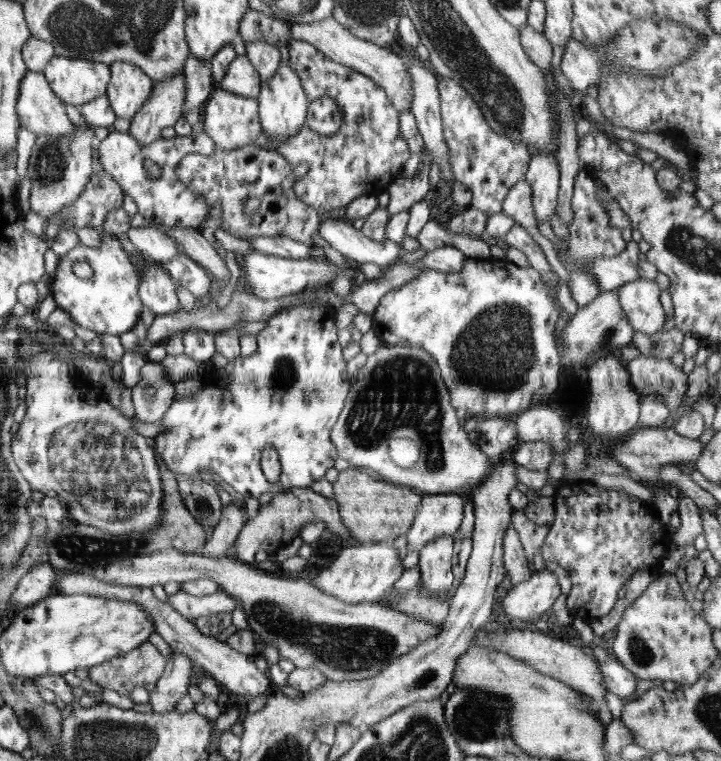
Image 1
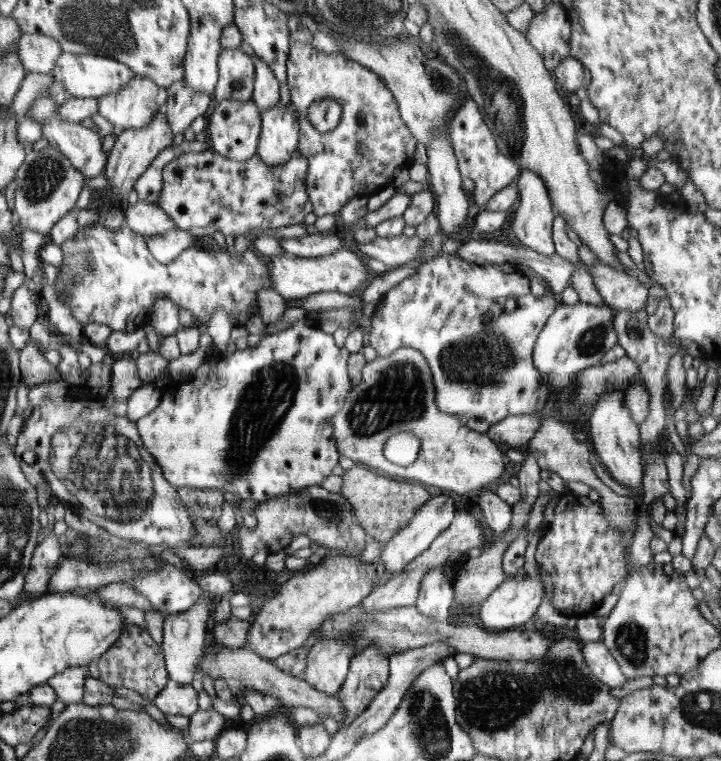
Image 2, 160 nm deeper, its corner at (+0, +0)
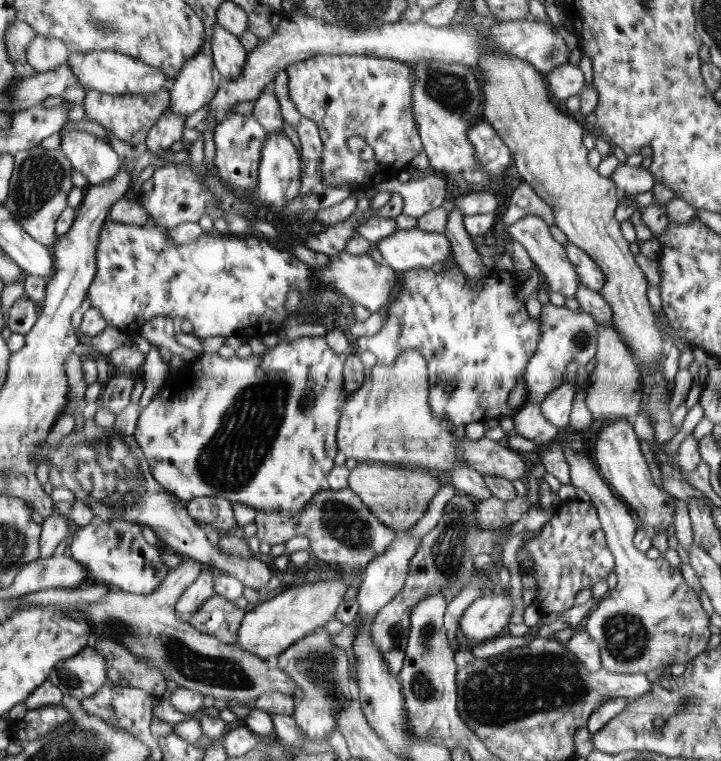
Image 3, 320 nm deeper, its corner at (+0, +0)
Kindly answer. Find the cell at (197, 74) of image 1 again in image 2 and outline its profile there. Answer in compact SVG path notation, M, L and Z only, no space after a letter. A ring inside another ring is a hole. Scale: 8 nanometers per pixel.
M184 79L170 87L168 94L164 112L174 136L183 134L196 118L206 116L214 105L213 96L190 89Z

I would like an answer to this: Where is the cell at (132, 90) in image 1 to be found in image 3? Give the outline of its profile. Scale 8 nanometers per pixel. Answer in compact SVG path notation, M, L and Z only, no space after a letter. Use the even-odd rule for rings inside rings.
M169 87L156 93L141 93L136 95L110 95L96 90L85 92L84 106L86 118L95 120L100 126L125 144L132 147L144 145L149 132L157 125L164 113L169 110L173 96Z

